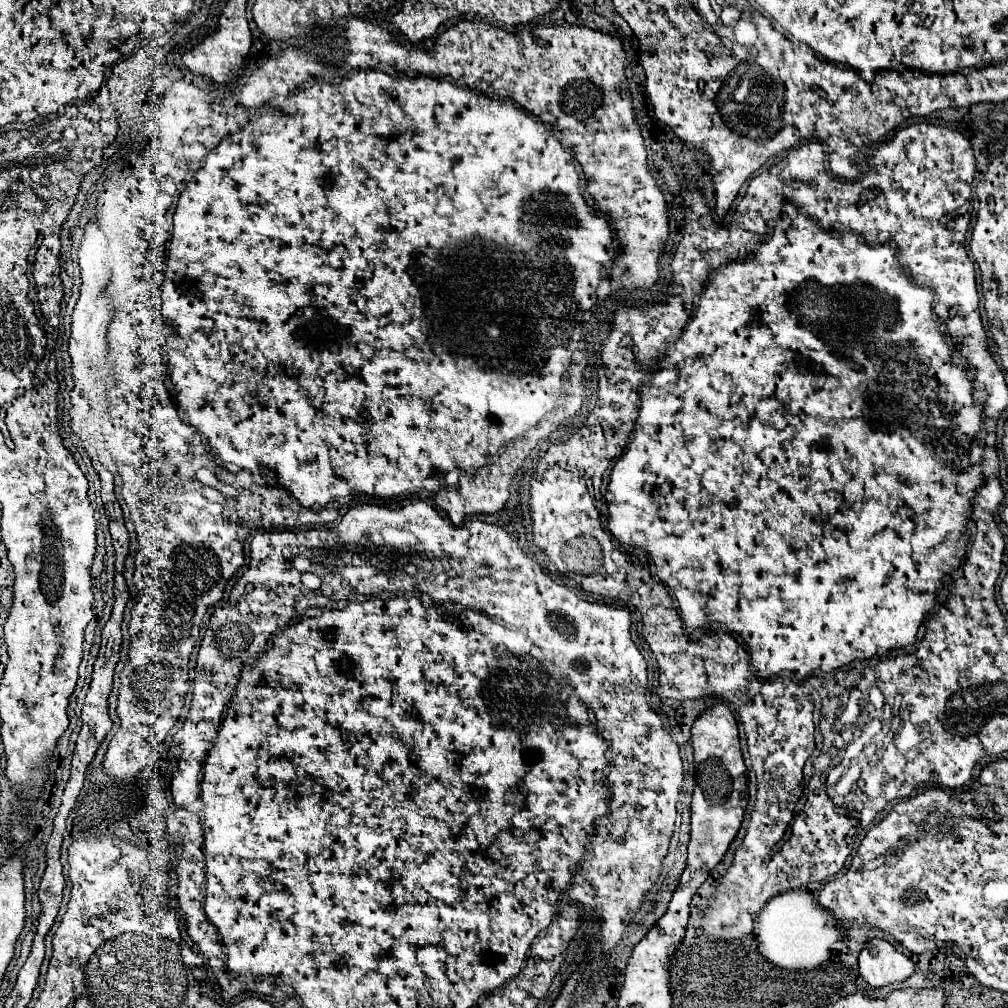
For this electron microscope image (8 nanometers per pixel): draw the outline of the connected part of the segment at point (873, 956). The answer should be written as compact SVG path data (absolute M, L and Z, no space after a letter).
M871 938L859 954L859 974L871 988L905 980L913 970L913 960L901 954L885 938Z

